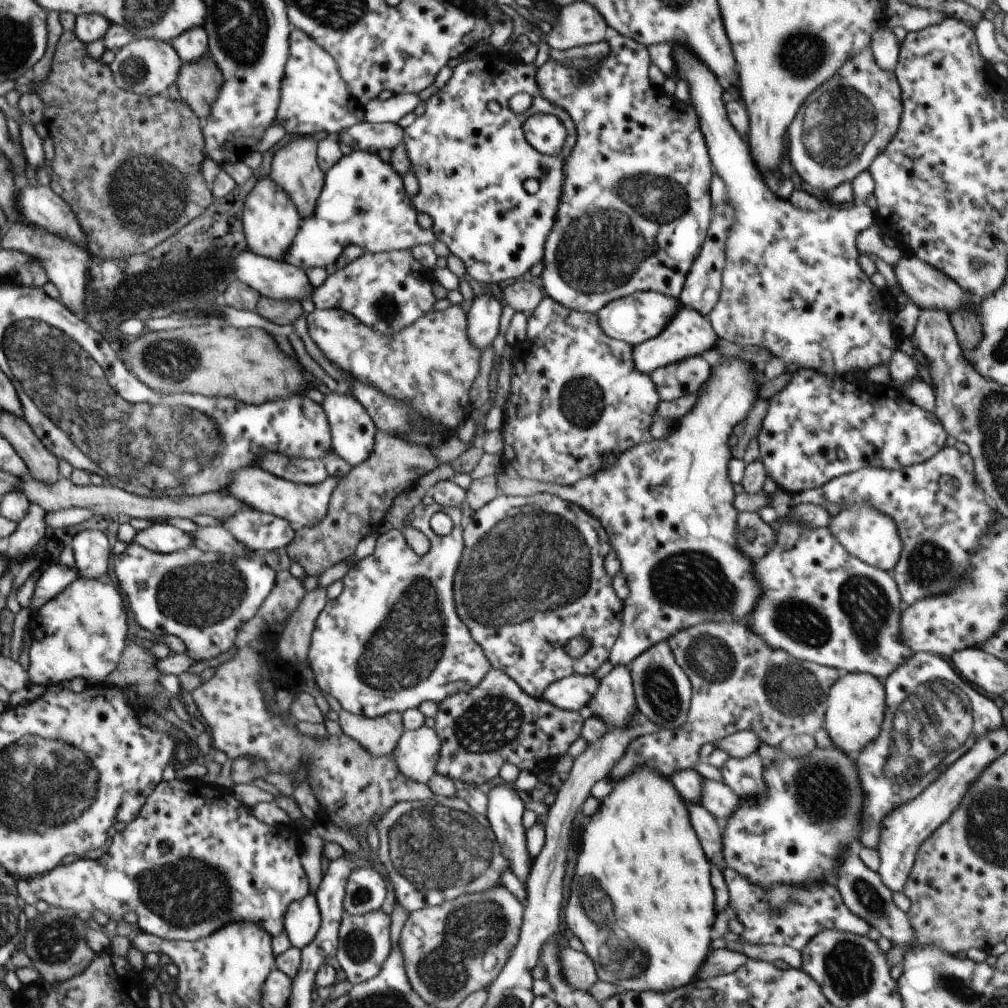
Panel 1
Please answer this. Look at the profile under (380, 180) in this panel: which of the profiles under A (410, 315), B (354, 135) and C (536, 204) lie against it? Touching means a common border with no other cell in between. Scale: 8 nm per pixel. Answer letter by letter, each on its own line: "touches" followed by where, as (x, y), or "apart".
A: touches (387, 251)
B: touches (365, 151)
C: touches (413, 206)

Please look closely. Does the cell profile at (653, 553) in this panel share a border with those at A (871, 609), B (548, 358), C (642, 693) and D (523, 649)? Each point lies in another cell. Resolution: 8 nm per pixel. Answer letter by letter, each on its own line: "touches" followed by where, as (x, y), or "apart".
A: touches (759, 596)
B: touches (557, 483)
C: touches (647, 649)
D: touches (566, 501)

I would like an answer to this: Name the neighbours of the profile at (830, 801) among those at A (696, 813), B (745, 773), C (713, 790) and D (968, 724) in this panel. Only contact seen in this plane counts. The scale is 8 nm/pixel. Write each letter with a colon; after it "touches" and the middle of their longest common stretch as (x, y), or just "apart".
A: touches (721, 846)
B: touches (765, 785)
C: touches (733, 810)
D: touches (863, 800)

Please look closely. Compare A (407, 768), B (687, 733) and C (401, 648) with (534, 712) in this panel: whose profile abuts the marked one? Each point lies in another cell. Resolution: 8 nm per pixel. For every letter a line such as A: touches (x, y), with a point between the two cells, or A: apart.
A: touches (439, 749)
B: apart
C: touches (468, 689)

